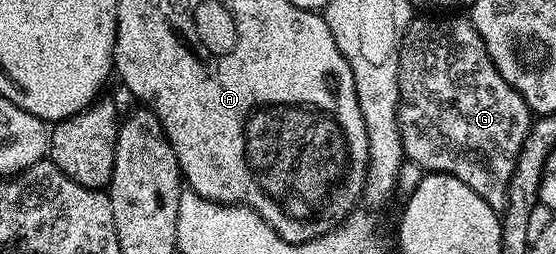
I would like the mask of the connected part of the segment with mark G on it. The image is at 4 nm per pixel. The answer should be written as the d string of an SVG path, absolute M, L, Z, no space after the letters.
M412 18L410 25L401 41L399 50L399 128L401 129L401 141L403 142L403 154L412 163L423 168L424 172L437 175L452 175L457 177L457 181L465 181L485 205L489 205L495 211L500 213L507 210L509 201L509 181L513 177L513 169L517 165L517 157L521 153L521 145L527 136L527 130L531 128L533 122L533 112L527 108L526 101L517 93L515 87L501 77L501 73L493 65L493 61L487 56L485 45L481 37L476 33L474 25L470 18L463 19L419 19Z

